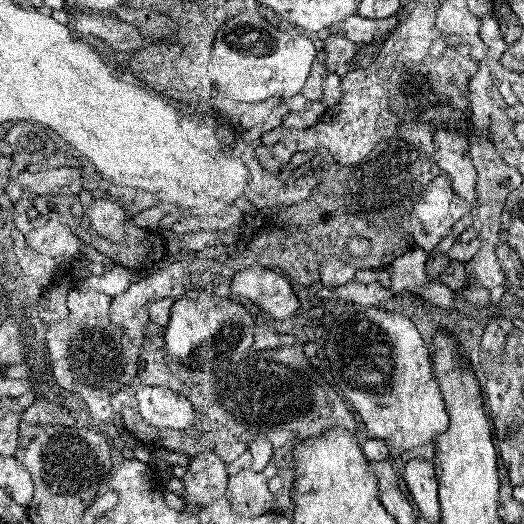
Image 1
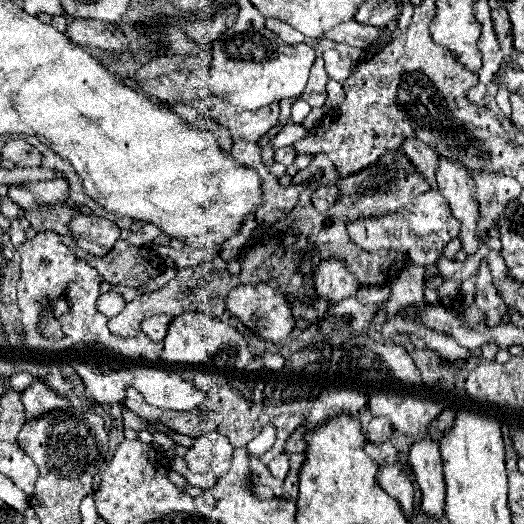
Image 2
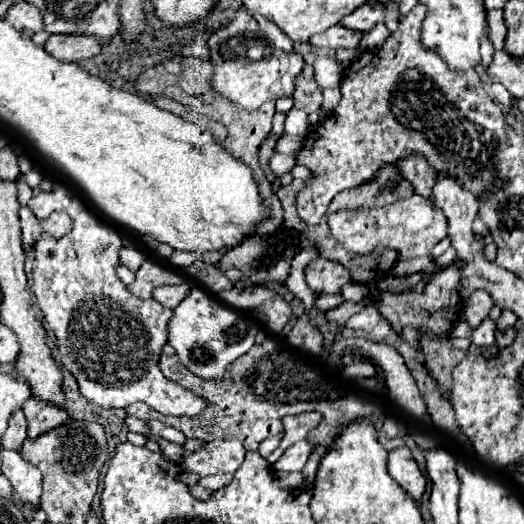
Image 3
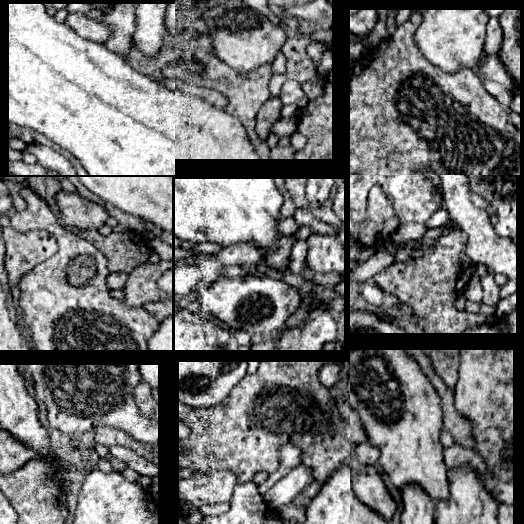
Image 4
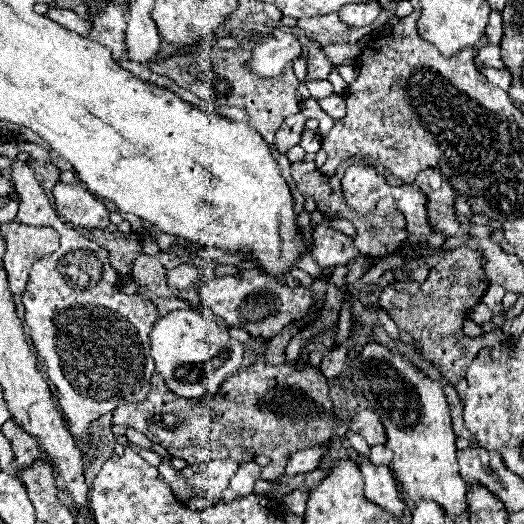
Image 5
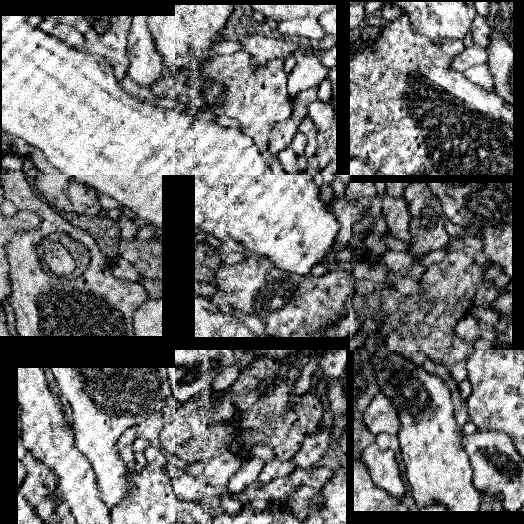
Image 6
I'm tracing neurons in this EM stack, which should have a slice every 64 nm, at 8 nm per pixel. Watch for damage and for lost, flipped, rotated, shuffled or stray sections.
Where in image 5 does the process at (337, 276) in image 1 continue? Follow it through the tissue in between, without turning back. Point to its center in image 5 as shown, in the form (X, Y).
(333, 250)

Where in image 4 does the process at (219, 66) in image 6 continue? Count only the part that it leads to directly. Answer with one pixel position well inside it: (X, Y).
(188, 54)

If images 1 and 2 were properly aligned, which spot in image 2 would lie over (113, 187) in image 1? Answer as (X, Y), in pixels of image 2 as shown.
(110, 204)

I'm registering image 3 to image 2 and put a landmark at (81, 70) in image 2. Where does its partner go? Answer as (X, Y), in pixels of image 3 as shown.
(66, 84)

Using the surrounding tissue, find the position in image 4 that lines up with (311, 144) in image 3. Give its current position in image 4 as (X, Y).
(304, 112)

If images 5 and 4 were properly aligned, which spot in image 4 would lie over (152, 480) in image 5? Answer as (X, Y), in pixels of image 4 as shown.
(135, 495)

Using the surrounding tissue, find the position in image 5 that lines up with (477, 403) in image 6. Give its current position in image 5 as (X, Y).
(473, 417)

